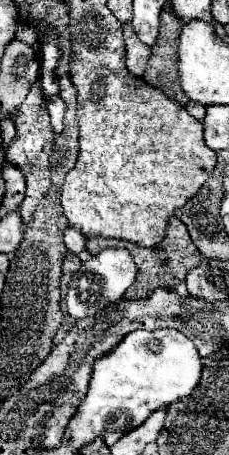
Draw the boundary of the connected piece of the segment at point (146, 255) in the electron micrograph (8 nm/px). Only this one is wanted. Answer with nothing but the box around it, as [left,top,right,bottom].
[86,217,202,299]

